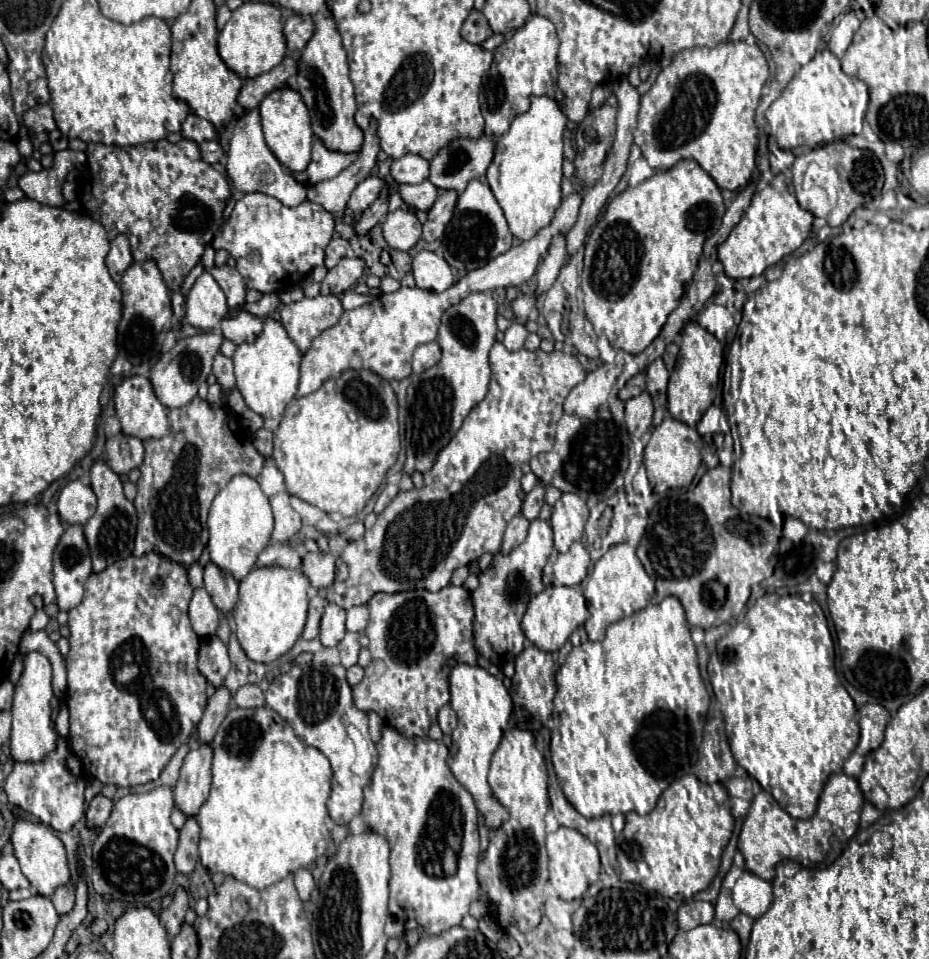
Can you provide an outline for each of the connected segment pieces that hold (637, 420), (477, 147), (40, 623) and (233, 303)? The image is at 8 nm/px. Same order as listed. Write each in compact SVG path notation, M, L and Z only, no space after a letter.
M647 391L625 401L625 423L633 437L643 437L652 428L653 401Z
M483 135L483 137L475 139L475 141L465 139L465 137L457 139L451 145L447 145L445 149L441 149L439 155L431 161L431 175L429 175L429 179L439 189L453 189L453 191L461 193L471 179L485 175L487 165L491 163L491 157L493 157L493 137Z
M39 605L37 607L37 613L33 615L33 619L31 619L31 625L29 625L29 631L41 631L41 629L45 629L45 625L47 625L47 615L45 615L45 611L43 611L43 607Z
M215 265L209 269L209 273L213 275L213 279L223 289L229 307L241 307L245 303L245 283L243 283L243 277L239 275L239 271L235 267L229 267L229 265L217 267Z

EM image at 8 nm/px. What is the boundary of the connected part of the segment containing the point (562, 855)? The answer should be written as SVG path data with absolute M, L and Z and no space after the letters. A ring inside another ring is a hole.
M559 827L555 833L549 833L547 851L549 851L549 881L561 899L565 901L579 899L587 891L587 887L599 879L601 863L597 847L579 831L569 827Z

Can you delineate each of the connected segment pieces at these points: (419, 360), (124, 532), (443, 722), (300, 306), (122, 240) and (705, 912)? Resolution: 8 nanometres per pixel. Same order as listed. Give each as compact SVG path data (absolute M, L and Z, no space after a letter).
M435 341L419 345L413 353L413 373L423 373L431 369L439 361L439 357L441 357L441 349Z
M101 457L91 467L91 489L97 495L97 511L85 523L83 529L85 529L89 549L91 549L93 571L103 571L107 565L111 565L111 561L119 561L133 553L137 511L135 511L135 505L127 501L127 497L123 495L123 483L119 475L113 473L111 467Z
M449 705L439 709L437 721L439 721L439 727L441 727L443 733L451 733L455 729L455 713L453 713L453 709Z
M317 295L305 297L301 301L281 307L281 323L285 325L289 337L297 343L301 353L305 353L311 341L327 327L335 325L343 313L337 295Z
M117 235L111 241L111 251L107 253L107 269L111 277L119 283L123 271L133 263L131 249L129 249L129 239L125 235Z
M685 901L677 909L676 915L679 929L695 929L697 925L713 923L715 909L705 901Z

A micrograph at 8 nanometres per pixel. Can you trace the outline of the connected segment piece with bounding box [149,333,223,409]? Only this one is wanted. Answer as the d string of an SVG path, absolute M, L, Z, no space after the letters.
M199 333L193 337L179 339L177 345L169 351L169 355L165 355L161 361L155 363L149 379L151 379L151 385L155 389L155 395L159 391L157 397L167 409L177 409L177 407L191 403L191 399L197 395L199 385L211 373L211 363L213 363L215 353L219 351L221 341L223 341L221 333Z

